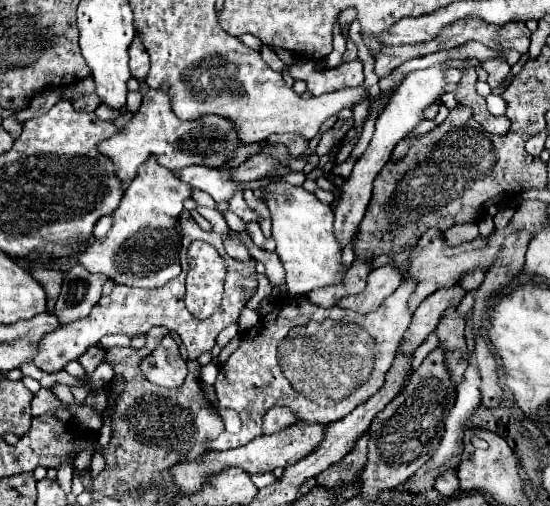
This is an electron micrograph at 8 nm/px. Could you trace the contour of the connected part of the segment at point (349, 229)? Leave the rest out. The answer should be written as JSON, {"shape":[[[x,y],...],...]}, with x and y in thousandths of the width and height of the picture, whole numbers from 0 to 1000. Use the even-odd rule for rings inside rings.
{"shape":[[[789,128],[789,132],[778,132],[778,136],[767,136],[767,140],[749,140],[742,144],[742,152],[731,160],[731,168],[716,180],[705,211],[698,215],[698,223],[687,231],[684,239],[684,259],[680,259],[680,271],[669,287],[669,294],[662,298],[662,306],[647,318],[636,350],[625,358],[622,366],[622,385],[607,409],[607,468],[615,472],[618,480],[618,492],[625,492],[640,472],[644,464],[651,460],[651,449],[655,449],[655,437],[665,421],[665,409],[669,409],[669,397],[673,397],[673,385],[676,385],[676,362],[684,354],[684,346],[695,338],[695,330],[705,322],[709,306],[713,306],[713,294],[720,291],[720,283],[727,275],[735,275],[742,267],[742,259],[749,259],[764,239],[767,239],[767,219],[793,204],[807,180],[807,140],[811,132],[807,128]]]}

